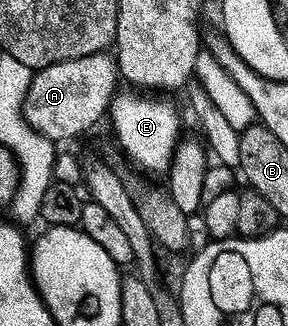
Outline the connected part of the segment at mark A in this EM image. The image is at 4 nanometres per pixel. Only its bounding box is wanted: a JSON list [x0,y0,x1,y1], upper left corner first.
[24,51,118,143]

